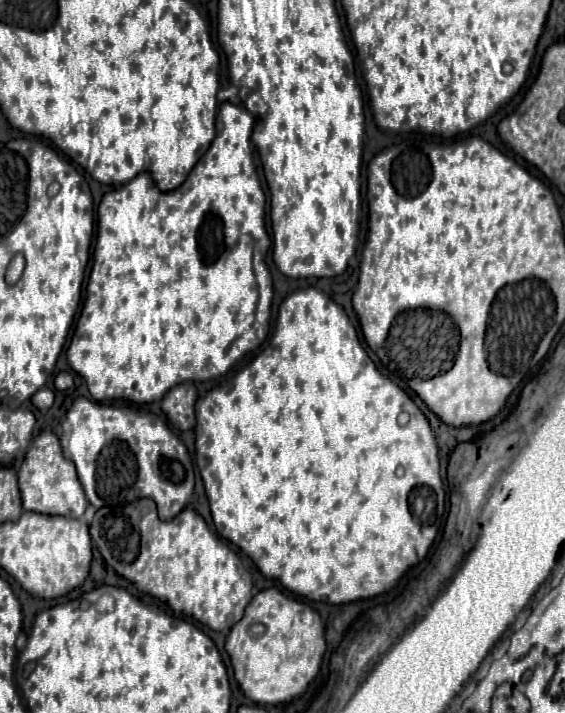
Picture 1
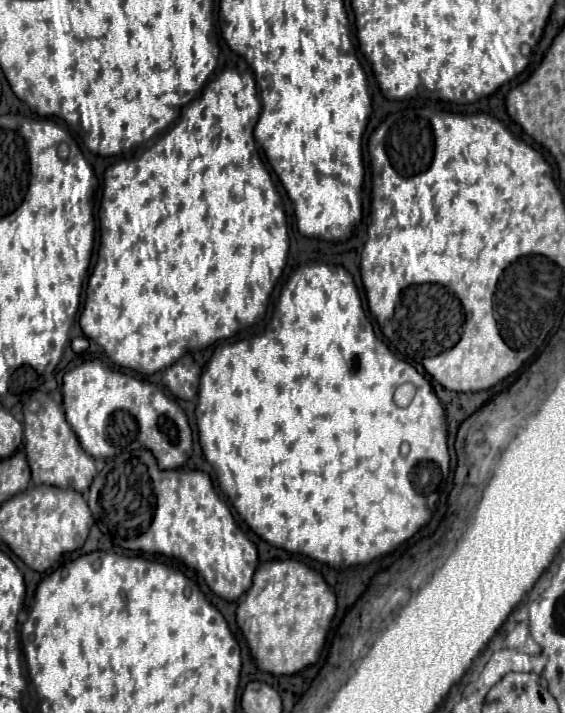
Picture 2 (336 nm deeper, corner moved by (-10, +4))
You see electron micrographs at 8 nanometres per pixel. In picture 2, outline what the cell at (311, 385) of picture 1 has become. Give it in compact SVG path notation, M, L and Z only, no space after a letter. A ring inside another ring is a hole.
M321 262L298 266L292 277L287 281L286 287L282 289L280 299L278 299L272 315L272 321L268 323L268 327L264 329L262 335L256 335L256 337L252 337L252 339L236 341L236 343L232 343L230 347L226 347L226 345L222 345L222 347L218 345L218 347L216 347L216 351L214 351L210 363L206 365L202 377L200 377L197 398L196 419L199 431L199 442L200 445L202 445L204 457L208 459L208 463L210 463L214 468L214 471L216 471L216 479L218 479L220 489L228 495L228 499L232 501L234 509L236 509L238 515L244 519L244 523L246 523L256 535L260 535L264 541L268 541L270 545L280 547L280 549L284 549L284 551L288 551L288 553L294 553L294 555L304 555L304 557L316 559L316 561L326 563L326 565L330 565L330 567L334 567L334 569L340 569L340 567L358 567L358 565L368 565L368 563L372 563L374 559L392 553L394 549L398 549L404 541L408 541L414 533L418 533L418 531L430 521L430 511L426 511L426 499L424 499L422 495L414 493L414 487L412 487L412 481L410 481L410 473L412 473L412 469L414 469L420 461L434 461L434 463L438 463L440 469L444 471L444 481L446 481L450 471L450 453L448 453L448 445L446 445L444 407L442 407L442 403L438 401L438 397L434 395L430 383L428 383L428 381L426 381L426 379L424 379L412 365L408 365L406 361L396 359L396 357L392 355L392 351L390 351L390 349L376 337L376 333L374 333L374 329L372 329L372 323L368 321L368 317L366 317L366 313L364 313L364 309L362 309L362 301L360 301L360 295L358 295L358 291L356 291L356 285L354 285L354 281L352 281L352 275L350 275L346 269L342 269L341 266L327 265ZM408 381L414 383L414 389L416 389L416 391L414 391L414 401L412 401L406 409L400 409L400 407L396 407L396 405L392 403L392 395L394 395L394 389L396 389L398 385L408 383Z

